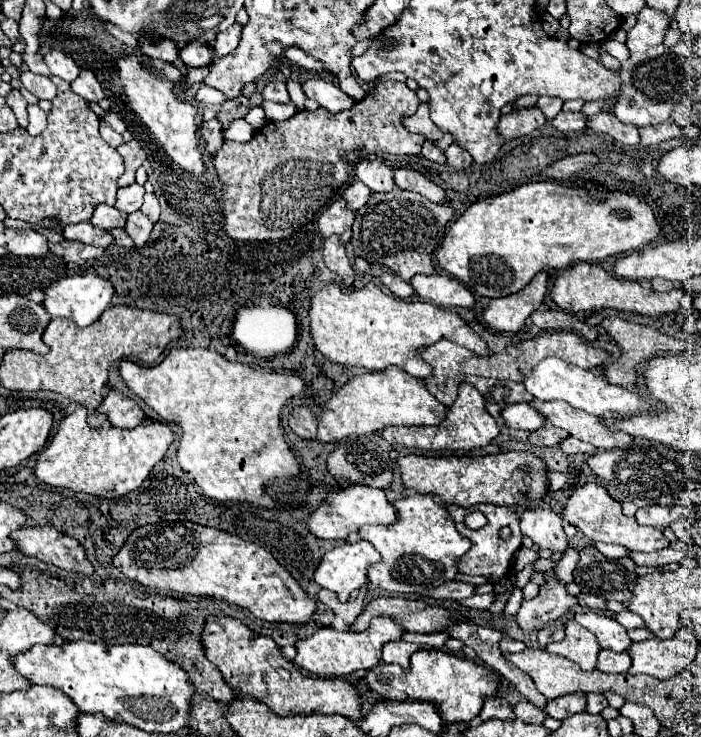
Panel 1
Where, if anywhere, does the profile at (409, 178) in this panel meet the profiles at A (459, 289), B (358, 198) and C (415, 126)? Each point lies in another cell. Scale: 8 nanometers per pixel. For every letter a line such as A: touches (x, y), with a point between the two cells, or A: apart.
A: apart
B: apart
C: apart

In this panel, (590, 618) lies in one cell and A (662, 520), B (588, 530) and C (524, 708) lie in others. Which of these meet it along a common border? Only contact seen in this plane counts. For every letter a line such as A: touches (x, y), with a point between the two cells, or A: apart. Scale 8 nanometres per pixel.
A: apart
B: apart
C: apart

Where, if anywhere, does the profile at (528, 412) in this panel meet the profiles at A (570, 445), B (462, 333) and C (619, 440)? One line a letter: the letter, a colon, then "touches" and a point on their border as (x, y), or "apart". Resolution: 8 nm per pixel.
A: apart
B: apart
C: touches (537, 411)

